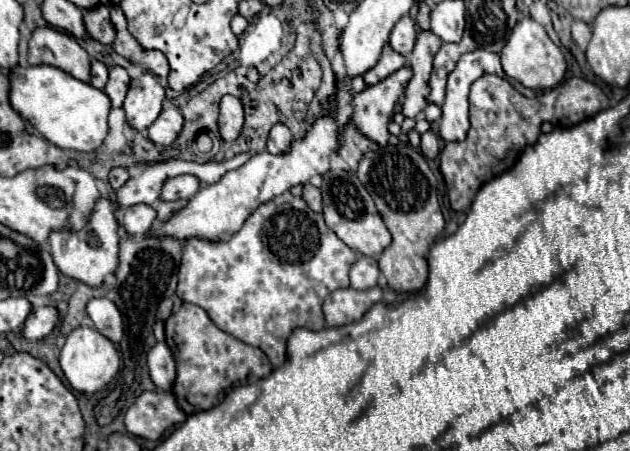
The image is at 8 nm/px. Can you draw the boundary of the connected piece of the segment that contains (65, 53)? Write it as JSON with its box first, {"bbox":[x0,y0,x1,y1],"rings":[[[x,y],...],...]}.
{"bbox":[29,27,91,81],"rings":[[[37,27],[29,39],[29,65],[53,65],[79,81],[91,81],[91,61],[87,51],[75,37],[55,31],[53,27]]]}

